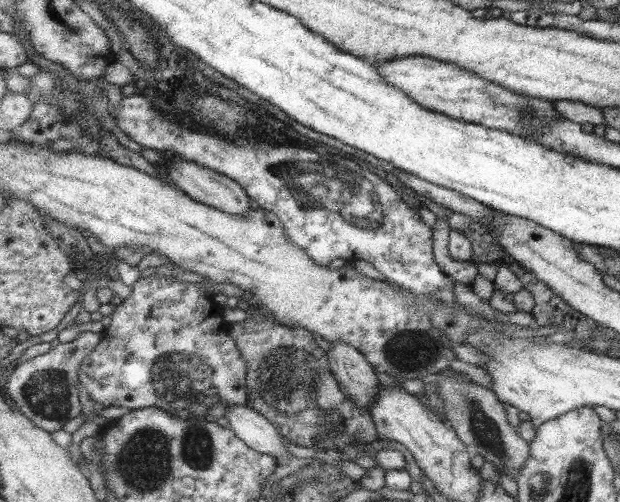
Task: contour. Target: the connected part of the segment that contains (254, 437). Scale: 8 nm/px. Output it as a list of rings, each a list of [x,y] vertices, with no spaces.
[[[248,405],[228,406],[218,423],[233,430],[250,449],[270,454],[278,463],[284,463],[292,457],[278,429]]]

